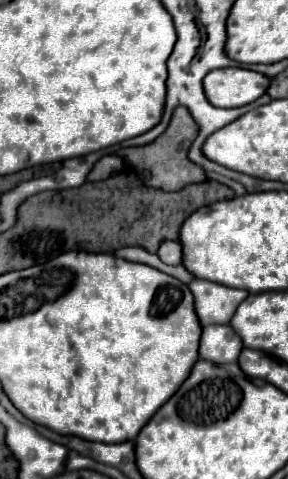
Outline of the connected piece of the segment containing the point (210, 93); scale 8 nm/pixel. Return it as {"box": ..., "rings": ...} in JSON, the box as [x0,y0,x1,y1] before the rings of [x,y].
{"box":[204,67,268,107],"rings":[[[226,67],[210,71],[204,81],[204,95],[214,107],[242,107],[252,101],[256,101],[260,95],[264,95],[264,89],[268,87],[268,79],[262,77],[262,73],[238,69],[238,67]]]}

